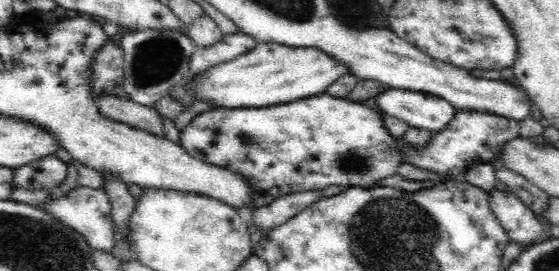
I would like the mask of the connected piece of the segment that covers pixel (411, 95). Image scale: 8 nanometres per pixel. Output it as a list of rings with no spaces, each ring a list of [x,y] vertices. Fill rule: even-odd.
[[[387,89],[374,99],[383,115],[433,133],[441,131],[457,111],[443,99],[408,90]]]

